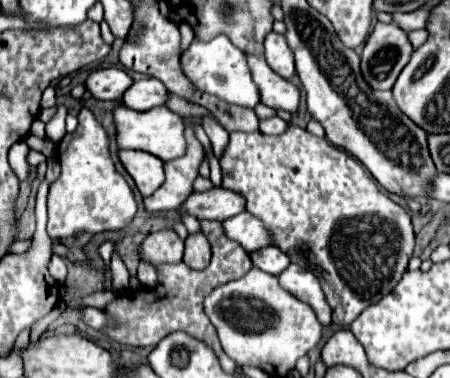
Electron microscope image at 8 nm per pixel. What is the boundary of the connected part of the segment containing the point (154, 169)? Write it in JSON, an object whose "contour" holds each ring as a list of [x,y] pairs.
{"contour":[[[120,150],[118,158],[142,196],[150,196],[164,182],[164,164],[160,158],[142,150]]]}

